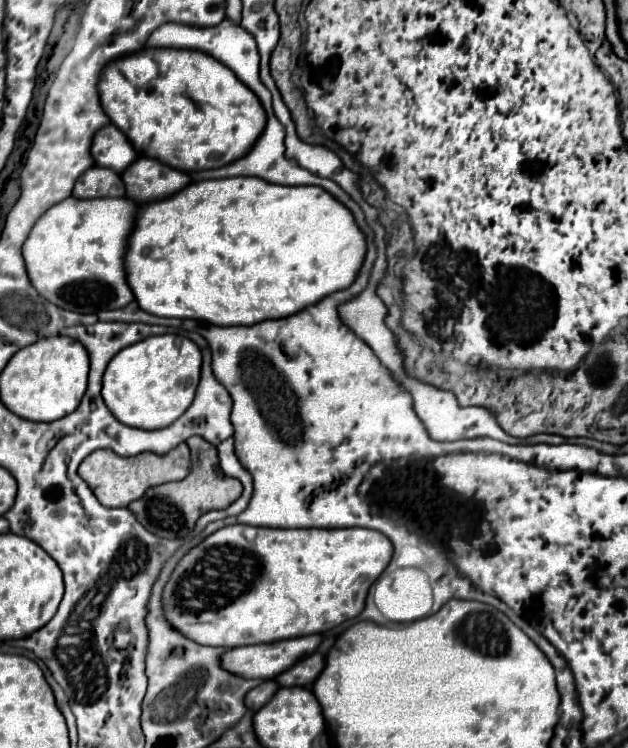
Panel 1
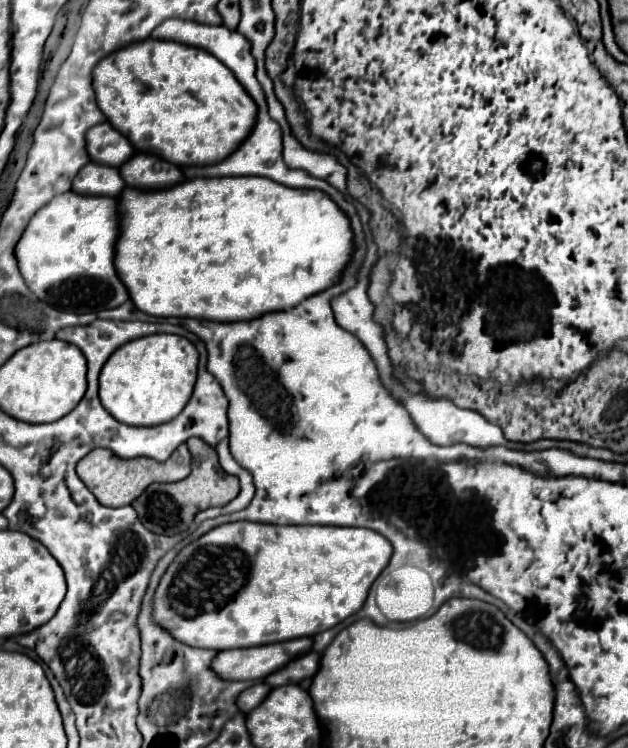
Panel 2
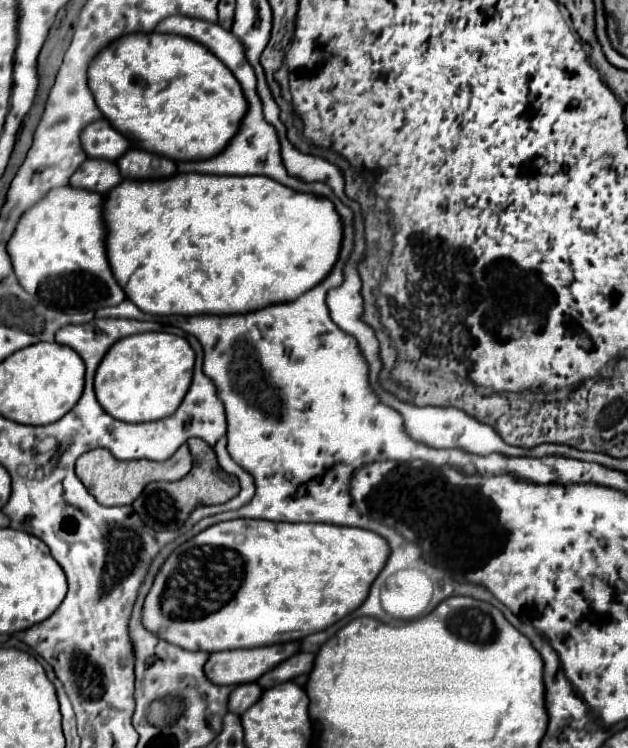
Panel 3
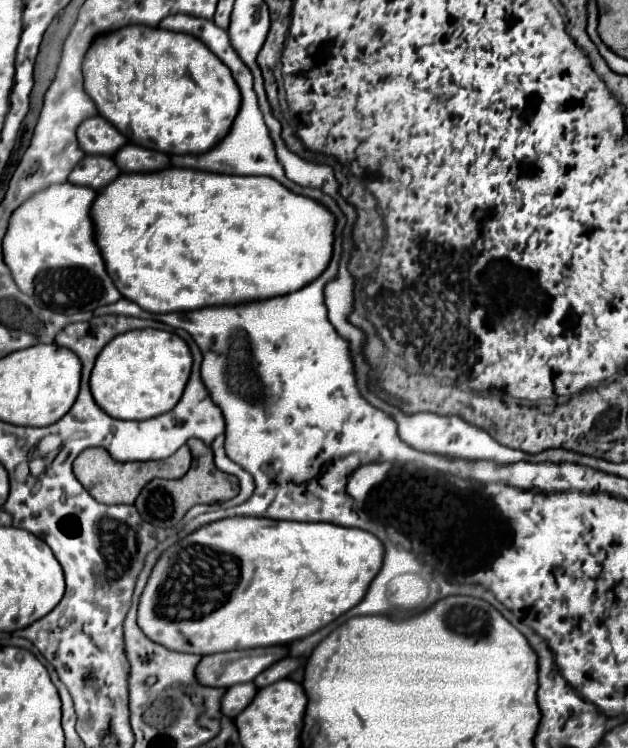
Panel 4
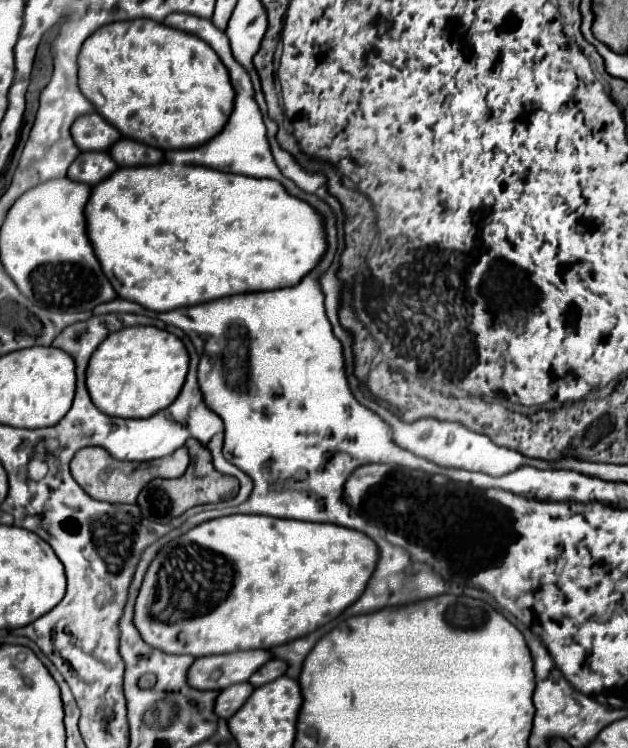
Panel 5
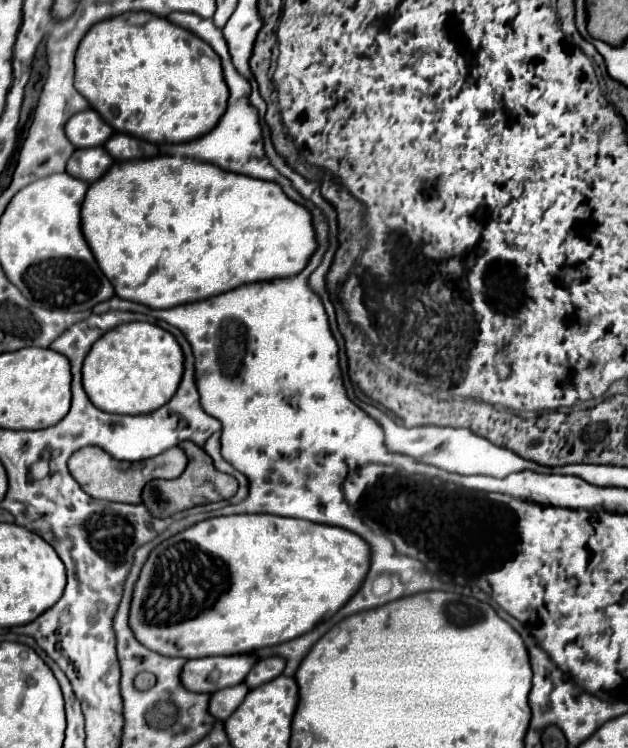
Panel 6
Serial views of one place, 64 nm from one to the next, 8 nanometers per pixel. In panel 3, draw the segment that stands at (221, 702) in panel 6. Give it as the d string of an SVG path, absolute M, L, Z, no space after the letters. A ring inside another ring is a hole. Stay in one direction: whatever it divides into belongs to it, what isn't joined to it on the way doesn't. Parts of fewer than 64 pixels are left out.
M256 682L252 684L244 684L244 686L238 686L232 694L230 694L230 712L238 712L238 714L244 714L250 706L254 706L260 696L262 696L264 688Z

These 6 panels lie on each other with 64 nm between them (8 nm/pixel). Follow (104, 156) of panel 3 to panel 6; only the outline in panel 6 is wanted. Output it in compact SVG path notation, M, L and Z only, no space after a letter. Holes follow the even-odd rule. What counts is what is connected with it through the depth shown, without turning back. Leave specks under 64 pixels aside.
M94 110L74 114L66 126L66 136L76 148L104 146L112 134L114 128L110 128Z

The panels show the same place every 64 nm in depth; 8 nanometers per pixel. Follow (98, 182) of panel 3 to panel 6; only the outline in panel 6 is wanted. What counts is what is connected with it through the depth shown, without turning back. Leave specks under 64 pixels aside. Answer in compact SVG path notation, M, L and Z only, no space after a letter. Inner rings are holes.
M84 148L72 154L72 158L68 160L66 172L78 180L92 184L98 178L102 178L110 170L112 164L114 160L104 148Z

